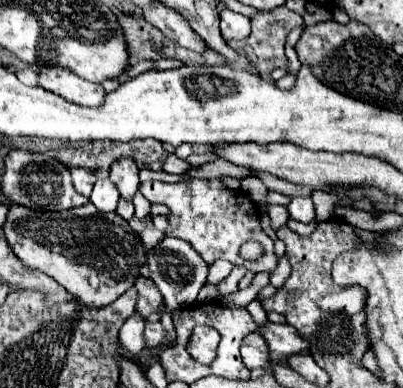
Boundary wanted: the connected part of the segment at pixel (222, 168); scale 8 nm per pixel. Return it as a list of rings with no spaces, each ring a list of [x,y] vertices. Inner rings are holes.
[[[216,159],[212,163],[206,163],[202,165],[200,169],[192,169],[188,171],[190,177],[200,177],[200,179],[222,179],[222,177],[236,177],[236,179],[242,179],[246,175],[250,175],[244,167],[238,167],[238,165],[232,165],[230,161],[226,159]]]

